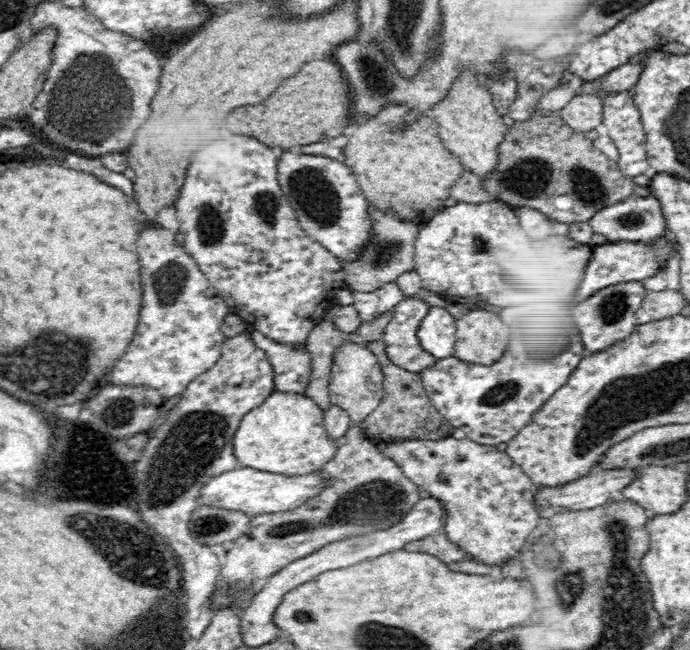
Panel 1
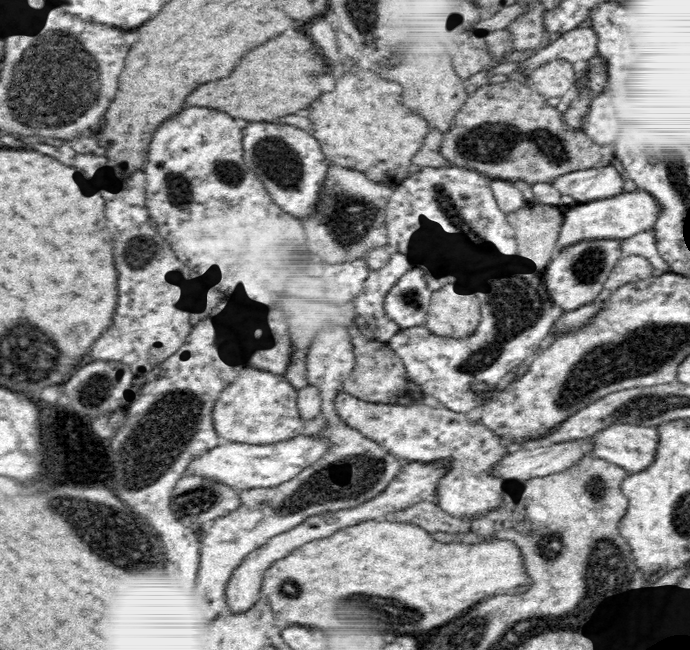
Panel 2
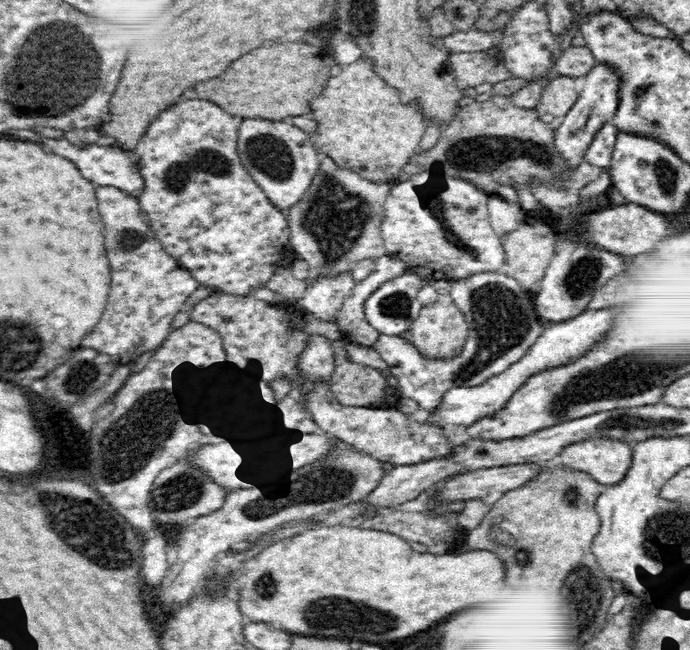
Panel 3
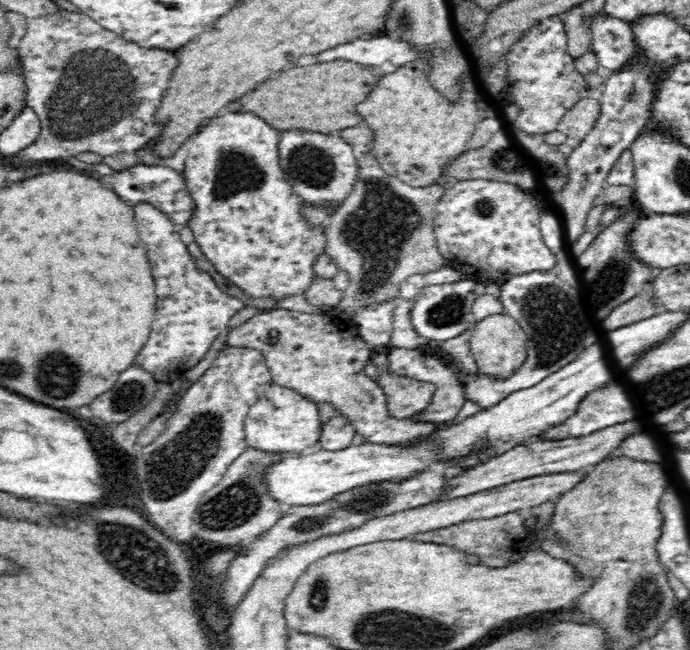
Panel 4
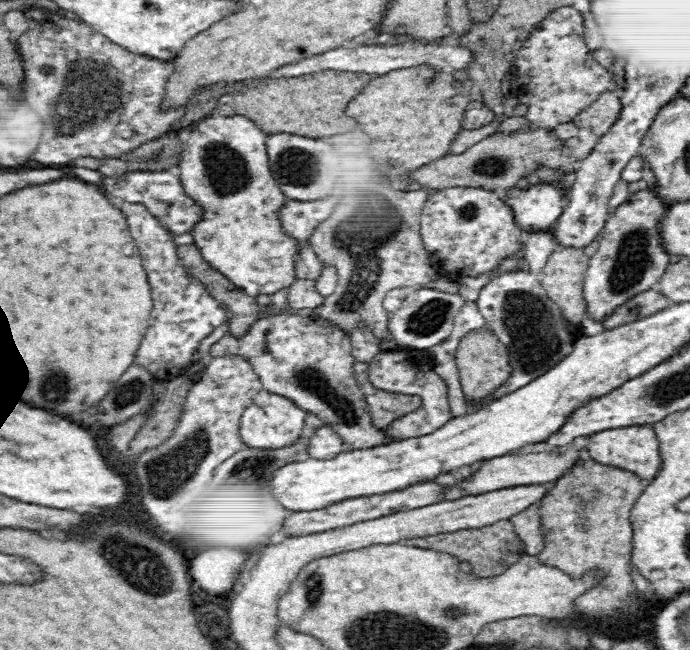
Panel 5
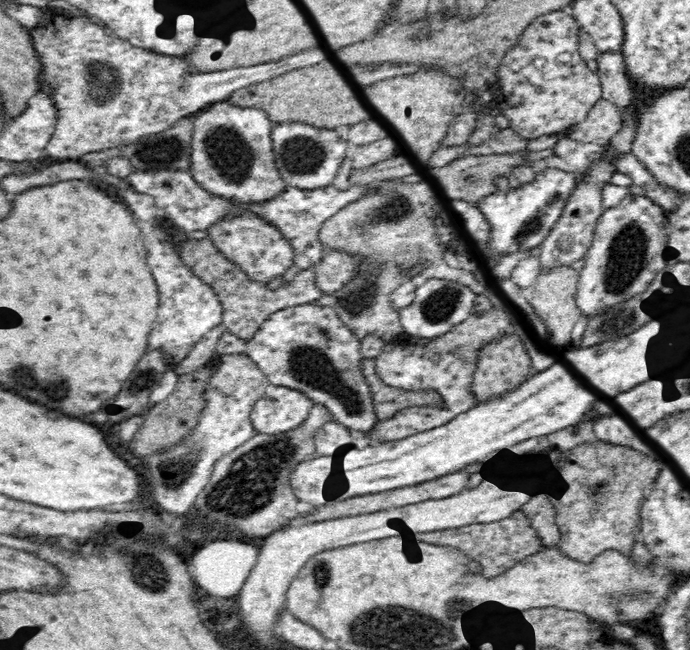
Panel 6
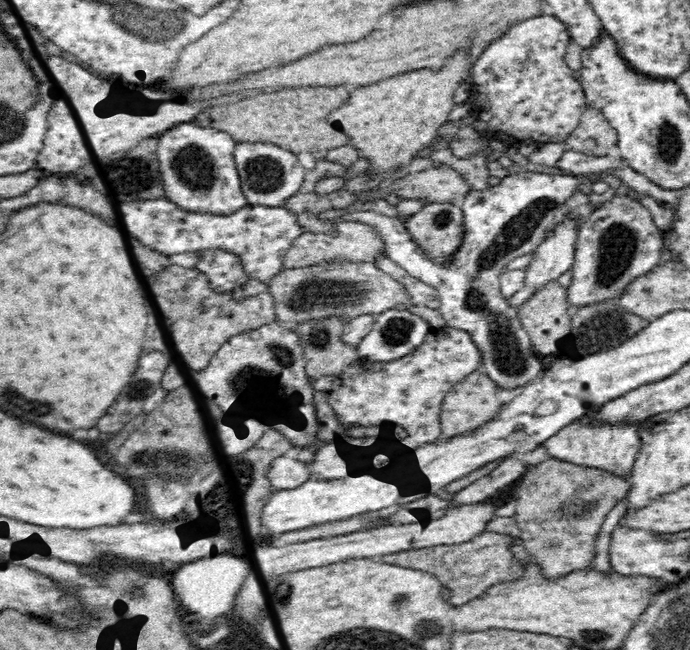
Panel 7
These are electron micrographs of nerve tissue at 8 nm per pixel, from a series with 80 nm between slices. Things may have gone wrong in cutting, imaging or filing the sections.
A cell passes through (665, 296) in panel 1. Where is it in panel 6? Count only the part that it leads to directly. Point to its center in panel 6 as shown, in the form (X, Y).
(625, 317)

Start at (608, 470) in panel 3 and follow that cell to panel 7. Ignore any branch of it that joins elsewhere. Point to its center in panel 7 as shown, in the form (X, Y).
(588, 442)

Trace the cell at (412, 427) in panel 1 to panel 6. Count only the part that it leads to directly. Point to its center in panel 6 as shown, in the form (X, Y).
(387, 400)

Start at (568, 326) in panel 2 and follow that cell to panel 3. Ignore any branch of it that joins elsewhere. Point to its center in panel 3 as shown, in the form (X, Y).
(561, 343)

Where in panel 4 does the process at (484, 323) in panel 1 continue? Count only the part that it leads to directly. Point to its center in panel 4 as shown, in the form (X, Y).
(499, 344)

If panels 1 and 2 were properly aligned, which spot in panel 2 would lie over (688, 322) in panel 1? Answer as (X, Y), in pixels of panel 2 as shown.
(659, 283)

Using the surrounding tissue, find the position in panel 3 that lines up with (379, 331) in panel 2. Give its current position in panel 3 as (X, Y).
(364, 336)

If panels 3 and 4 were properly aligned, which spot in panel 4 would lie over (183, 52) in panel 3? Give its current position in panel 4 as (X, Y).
(224, 68)

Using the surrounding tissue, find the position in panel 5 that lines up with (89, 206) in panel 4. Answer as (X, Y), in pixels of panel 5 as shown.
(83, 209)

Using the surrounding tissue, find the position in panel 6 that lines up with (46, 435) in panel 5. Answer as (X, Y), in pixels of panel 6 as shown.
(50, 431)

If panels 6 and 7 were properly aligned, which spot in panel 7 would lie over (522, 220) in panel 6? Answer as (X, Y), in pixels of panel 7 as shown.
(510, 224)

